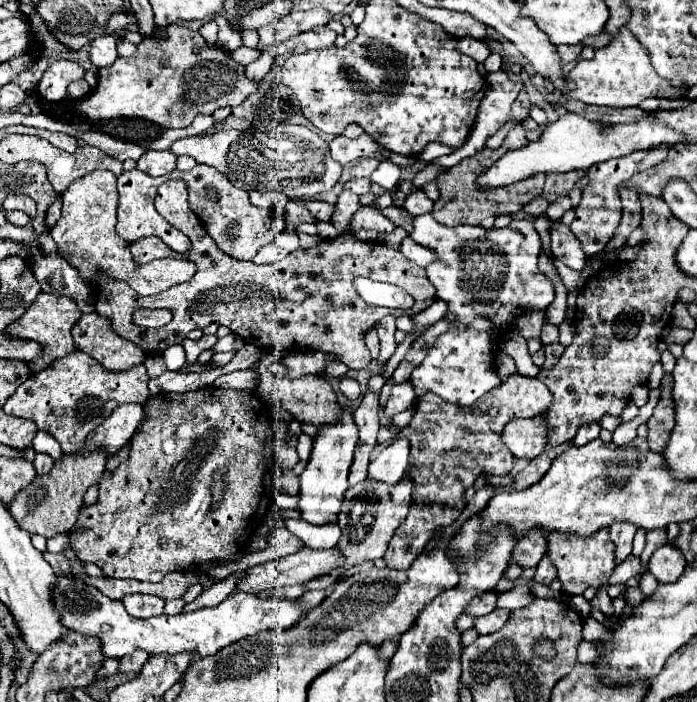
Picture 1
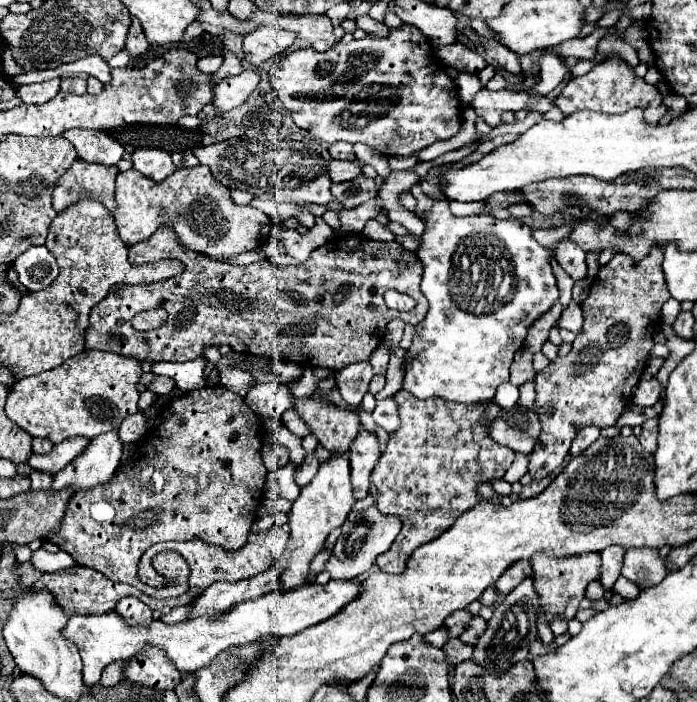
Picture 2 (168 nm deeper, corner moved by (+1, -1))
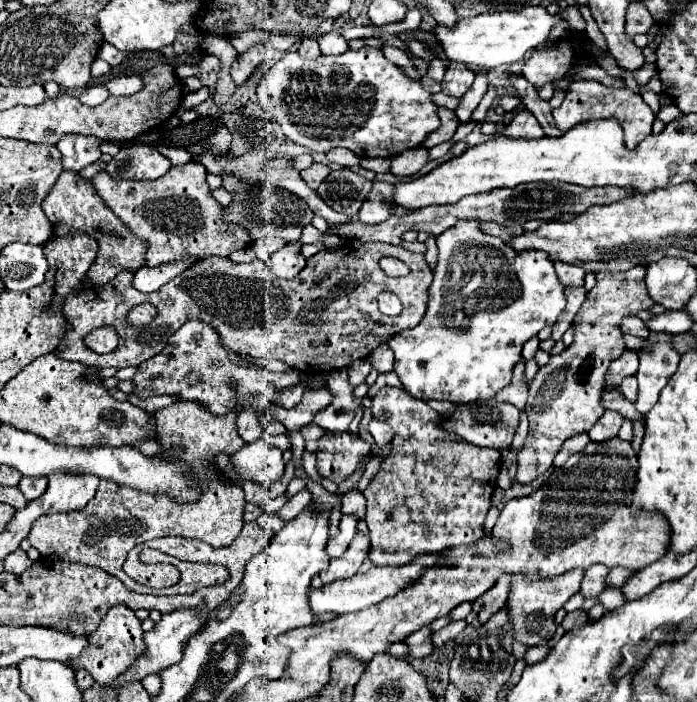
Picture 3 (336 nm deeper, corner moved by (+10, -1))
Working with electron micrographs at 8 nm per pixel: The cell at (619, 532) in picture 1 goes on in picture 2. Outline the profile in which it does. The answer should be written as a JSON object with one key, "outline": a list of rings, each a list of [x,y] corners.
{"outline":[[[609,546],[605,548],[605,552],[601,552],[601,574],[599,574],[599,582],[605,590],[611,590],[615,580],[621,574],[621,566],[623,566],[623,554],[625,550],[621,546]]]}

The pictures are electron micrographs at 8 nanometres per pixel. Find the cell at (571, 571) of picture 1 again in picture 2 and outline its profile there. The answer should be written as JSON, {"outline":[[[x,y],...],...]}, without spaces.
{"outline":[[[597,552],[585,556],[573,556],[573,558],[547,558],[543,554],[535,554],[531,558],[531,568],[533,568],[533,580],[539,596],[537,614],[539,616],[543,614],[549,624],[559,616],[569,622],[575,616],[579,602],[585,598],[587,586],[599,578],[601,556]]]}

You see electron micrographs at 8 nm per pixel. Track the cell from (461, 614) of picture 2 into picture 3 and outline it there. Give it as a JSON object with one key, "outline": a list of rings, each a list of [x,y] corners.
{"outline":[[[420,628],[418,632],[414,632],[412,636],[408,636],[406,644],[410,646],[410,658],[422,658],[422,656],[428,656],[432,650],[434,650],[434,644],[432,644],[432,632],[430,628]]]}

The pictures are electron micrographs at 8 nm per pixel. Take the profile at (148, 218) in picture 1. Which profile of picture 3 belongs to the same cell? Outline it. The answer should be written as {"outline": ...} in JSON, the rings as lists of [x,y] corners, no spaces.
{"outline":[[[202,164],[174,166],[156,180],[114,180],[108,172],[100,172],[92,182],[124,226],[148,244],[146,266],[160,266],[186,256],[230,256],[252,242],[246,228],[222,218],[224,206],[212,198]]]}

